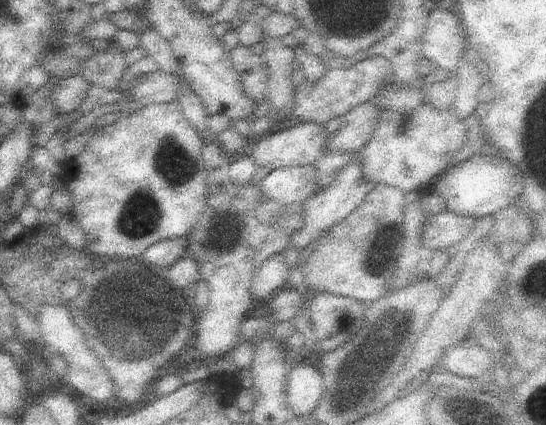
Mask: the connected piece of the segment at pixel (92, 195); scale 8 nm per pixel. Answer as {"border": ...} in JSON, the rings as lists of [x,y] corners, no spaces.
{"border":[[[174,100],[173,102],[160,102],[150,104],[144,107],[137,107],[131,115],[123,117],[118,121],[105,125],[101,128],[96,128],[91,134],[91,137],[85,143],[83,151],[79,155],[69,157],[67,163],[63,163],[61,171],[65,175],[69,175],[71,179],[61,186],[67,191],[71,197],[73,206],[71,207],[70,217],[79,225],[79,228],[85,233],[86,245],[85,248],[97,257],[132,260],[140,259],[141,255],[155,243],[164,240],[173,240],[186,237],[189,231],[199,221],[200,216],[206,209],[206,176],[207,171],[202,159],[201,149],[203,146],[202,139],[192,124],[184,117],[183,113],[183,100]]]}

